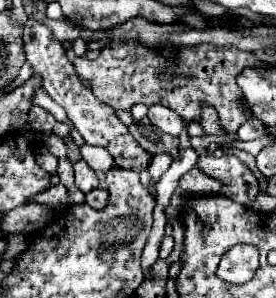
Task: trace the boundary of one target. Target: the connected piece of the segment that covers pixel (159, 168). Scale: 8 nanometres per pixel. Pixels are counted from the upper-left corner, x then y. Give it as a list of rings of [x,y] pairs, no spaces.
[[[156,154],[152,158],[152,182],[158,182],[162,178],[162,174],[168,170],[170,164],[172,164],[170,154]]]

